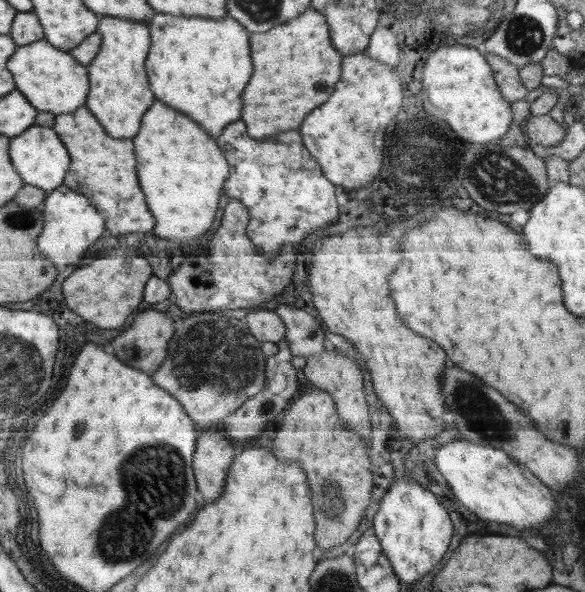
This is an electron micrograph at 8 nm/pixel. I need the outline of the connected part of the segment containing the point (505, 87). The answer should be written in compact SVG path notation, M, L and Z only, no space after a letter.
M484 54L485 60L492 66L493 75L496 77L501 95L510 102L516 102L526 98L528 89L522 84L519 77L519 69L508 63L506 59L495 54Z

